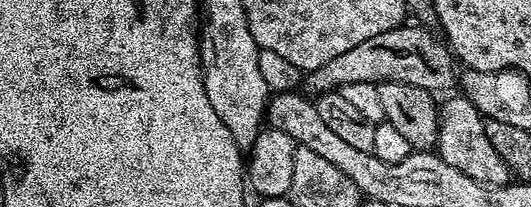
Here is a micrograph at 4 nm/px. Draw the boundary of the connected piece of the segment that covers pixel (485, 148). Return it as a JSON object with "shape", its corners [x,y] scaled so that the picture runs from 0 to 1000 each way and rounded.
{"shape":[[[872,459],[851,469],[844,493],[827,512],[829,609],[817,705],[819,734],[847,807],[857,807],[861,826],[870,826],[870,845],[885,845],[910,894],[953,894],[959,889],[960,841],[945,749],[938,749],[934,725],[936,686],[919,667],[915,570],[893,517],[893,498]]]}

